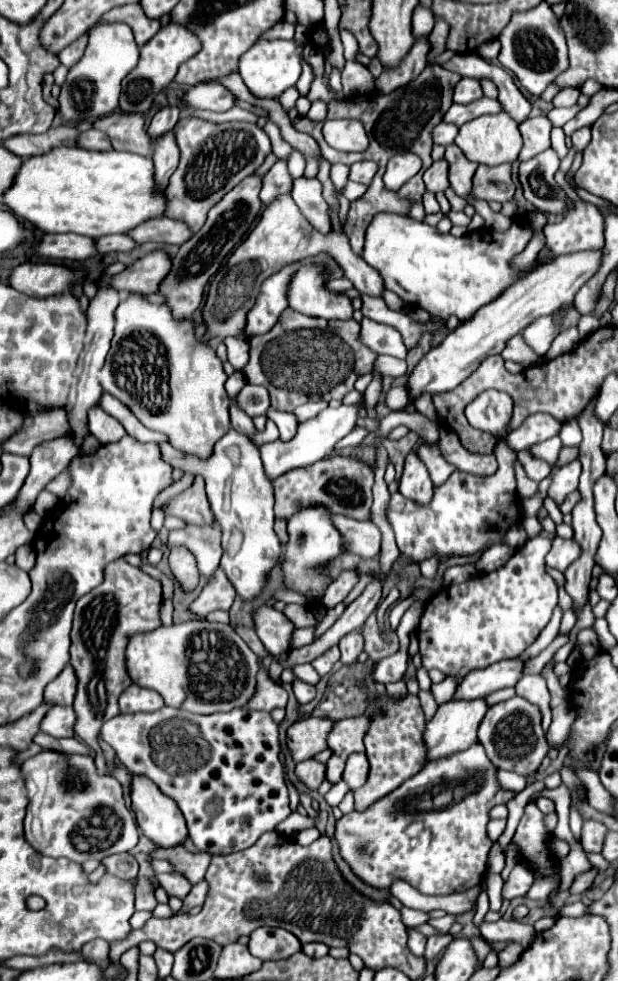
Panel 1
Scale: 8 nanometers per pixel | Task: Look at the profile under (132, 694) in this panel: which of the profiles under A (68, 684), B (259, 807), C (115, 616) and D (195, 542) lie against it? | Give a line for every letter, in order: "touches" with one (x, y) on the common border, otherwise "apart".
A: apart
B: touches (142, 712)
C: touches (119, 696)
D: apart

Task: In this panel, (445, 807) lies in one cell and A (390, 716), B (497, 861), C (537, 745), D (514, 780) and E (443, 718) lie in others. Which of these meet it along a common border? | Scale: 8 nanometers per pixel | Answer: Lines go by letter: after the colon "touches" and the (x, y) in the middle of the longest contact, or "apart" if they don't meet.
A: touches (391, 790)
B: touches (487, 857)
C: touches (487, 756)
D: touches (500, 786)
E: touches (452, 755)

